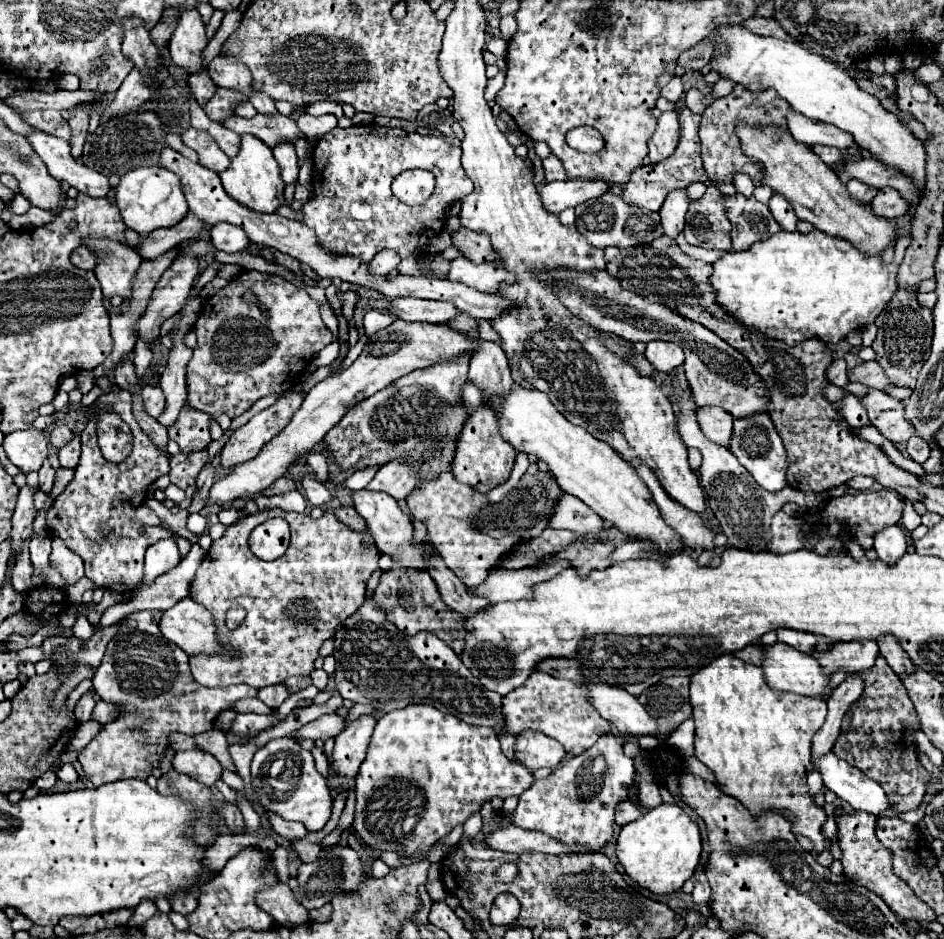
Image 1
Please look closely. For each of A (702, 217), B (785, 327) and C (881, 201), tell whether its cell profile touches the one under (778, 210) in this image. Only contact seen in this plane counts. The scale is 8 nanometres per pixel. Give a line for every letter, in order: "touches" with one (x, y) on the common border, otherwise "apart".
A: apart
B: touches (788, 231)
C: apart

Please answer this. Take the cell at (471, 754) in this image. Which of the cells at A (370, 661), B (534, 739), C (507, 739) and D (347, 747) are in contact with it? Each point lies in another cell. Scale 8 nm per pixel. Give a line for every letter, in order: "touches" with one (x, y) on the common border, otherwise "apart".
A: touches (444, 713)
B: touches (524, 766)
C: touches (502, 750)
D: touches (365, 753)

